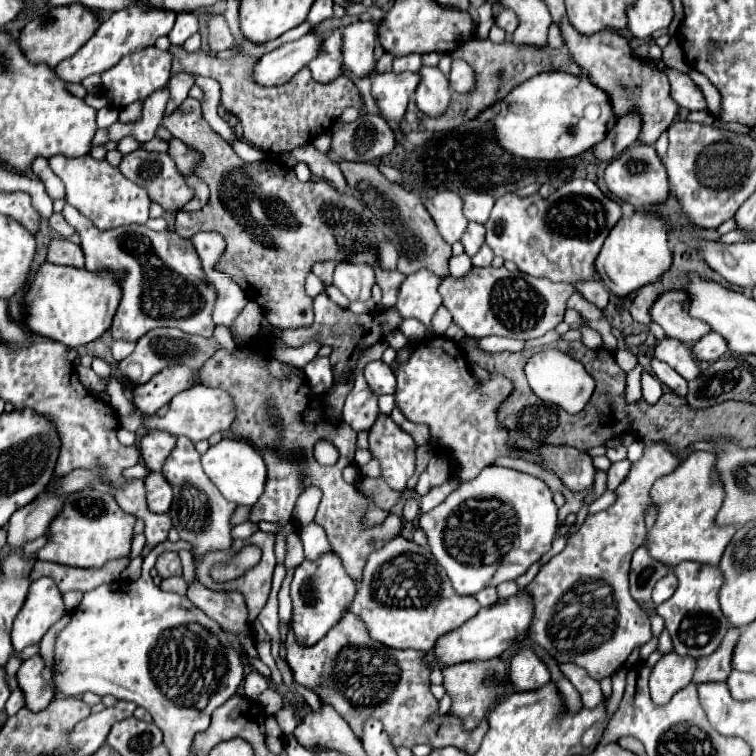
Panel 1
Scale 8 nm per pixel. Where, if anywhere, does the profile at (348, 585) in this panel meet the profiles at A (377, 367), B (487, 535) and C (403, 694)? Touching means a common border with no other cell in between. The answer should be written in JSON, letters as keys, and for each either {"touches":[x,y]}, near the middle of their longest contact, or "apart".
{"A":"apart","B":"apart","C":{"touches":[318,640]}}

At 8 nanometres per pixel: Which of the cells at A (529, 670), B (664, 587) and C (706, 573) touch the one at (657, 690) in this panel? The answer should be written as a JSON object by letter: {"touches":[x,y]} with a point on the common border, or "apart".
{"A":"apart","B":"apart","C":{"touches":[684,655]}}

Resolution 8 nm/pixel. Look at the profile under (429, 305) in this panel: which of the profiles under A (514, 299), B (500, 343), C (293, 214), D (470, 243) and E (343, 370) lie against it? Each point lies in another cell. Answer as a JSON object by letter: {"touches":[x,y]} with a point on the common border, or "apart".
{"A":{"touches":[439,293]},"B":"apart","C":{"touches":[398,290]},"D":"apart","E":{"touches":[398,313]}}

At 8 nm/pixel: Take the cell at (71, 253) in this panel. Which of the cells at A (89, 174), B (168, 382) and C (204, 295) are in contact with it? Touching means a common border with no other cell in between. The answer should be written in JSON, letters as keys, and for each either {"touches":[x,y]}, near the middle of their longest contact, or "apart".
{"A":"apart","B":"apart","C":{"touches":[82,253]}}

